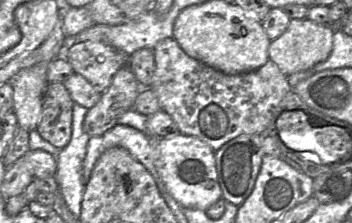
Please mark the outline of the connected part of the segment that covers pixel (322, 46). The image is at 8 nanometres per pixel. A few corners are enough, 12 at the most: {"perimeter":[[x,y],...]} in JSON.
{"perimeter":[[291,19],[268,47],[285,75],[307,71],[330,54],[333,30]]}

